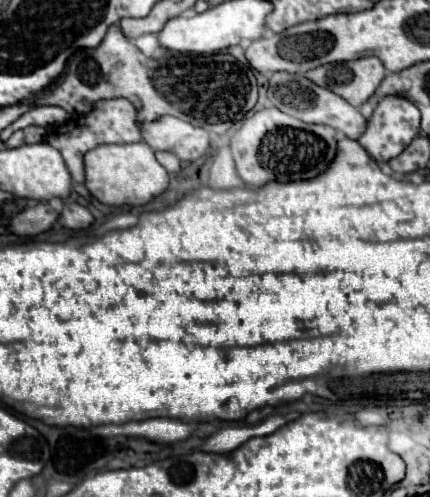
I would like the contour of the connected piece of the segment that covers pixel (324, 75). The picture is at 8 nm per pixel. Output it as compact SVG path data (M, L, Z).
M360 57L346 63L322 65L306 73L312 83L334 91L356 107L372 97L384 75L386 69L378 57Z

